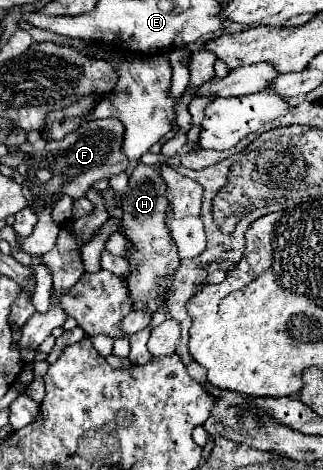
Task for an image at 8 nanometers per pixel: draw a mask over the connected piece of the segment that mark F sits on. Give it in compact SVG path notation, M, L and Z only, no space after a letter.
M114 118L104 120L88 120L78 130L70 132L58 142L46 142L44 150L30 156L18 166L18 174L22 176L22 192L32 202L30 206L38 210L38 224L28 238L18 238L22 250L32 256L42 256L46 250L52 250L60 226L52 222L50 212L56 200L62 194L72 198L84 196L92 184L100 178L110 178L128 168L128 158L122 154L122 124Z

